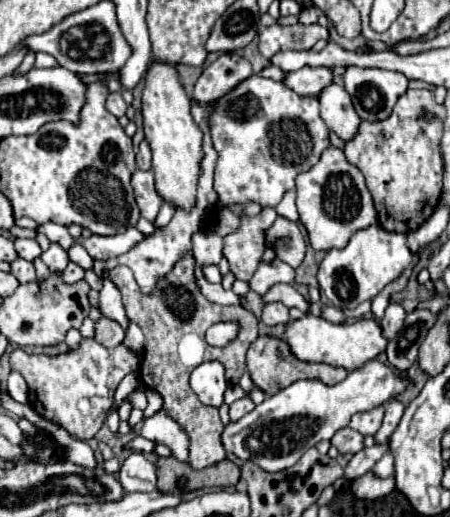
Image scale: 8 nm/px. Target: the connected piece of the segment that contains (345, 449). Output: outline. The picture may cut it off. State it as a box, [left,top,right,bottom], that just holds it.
[332,427,364,455]

